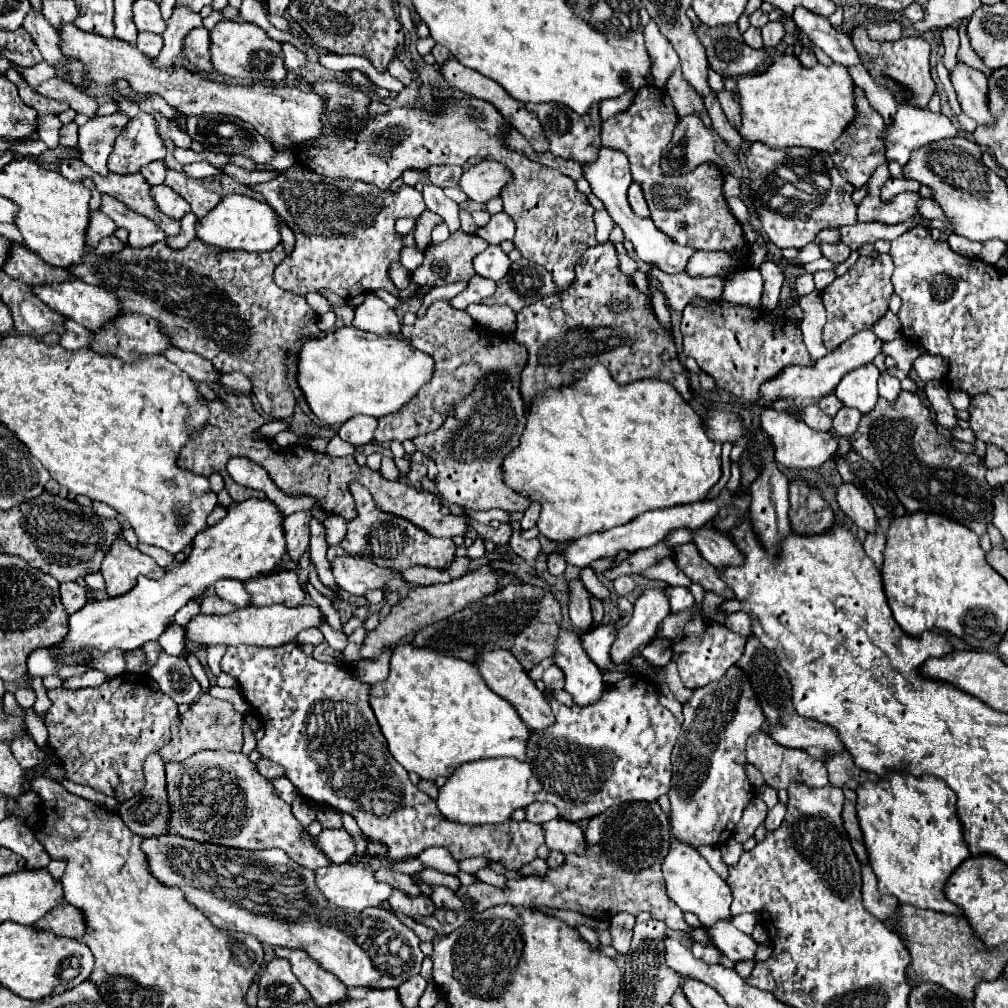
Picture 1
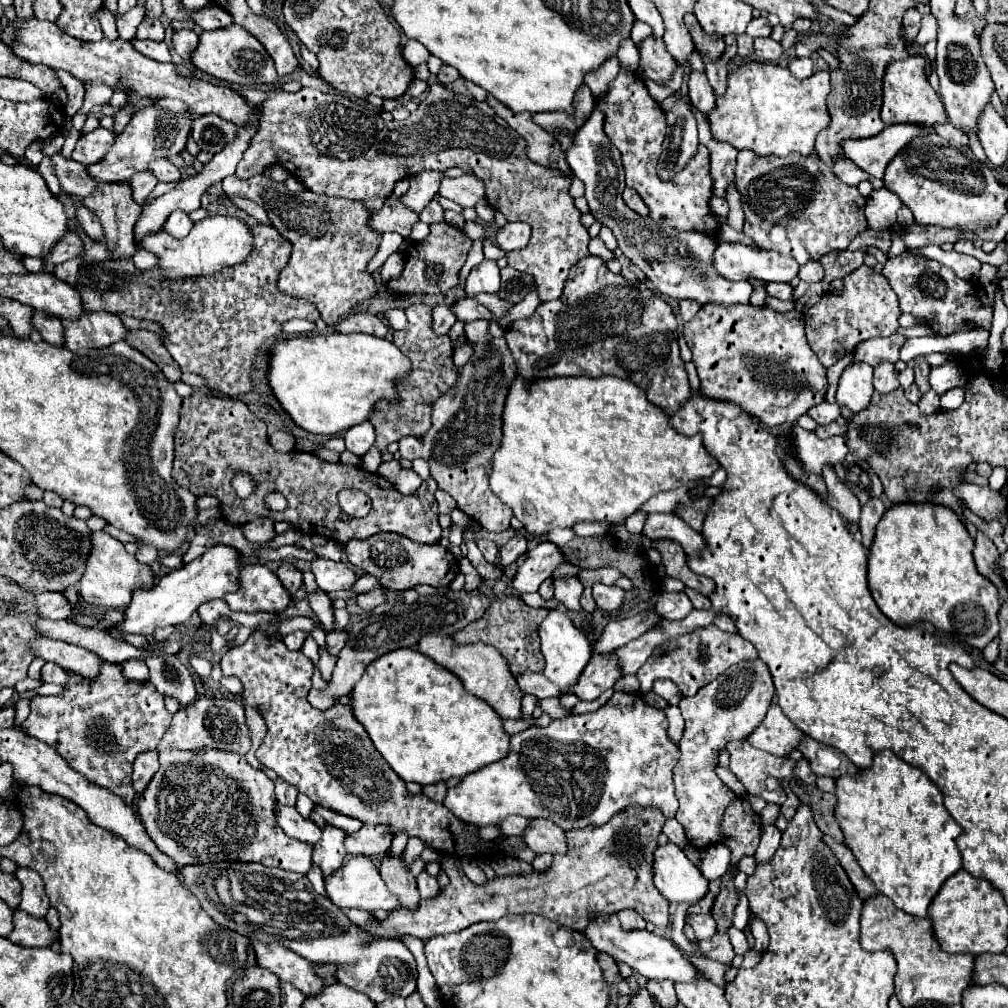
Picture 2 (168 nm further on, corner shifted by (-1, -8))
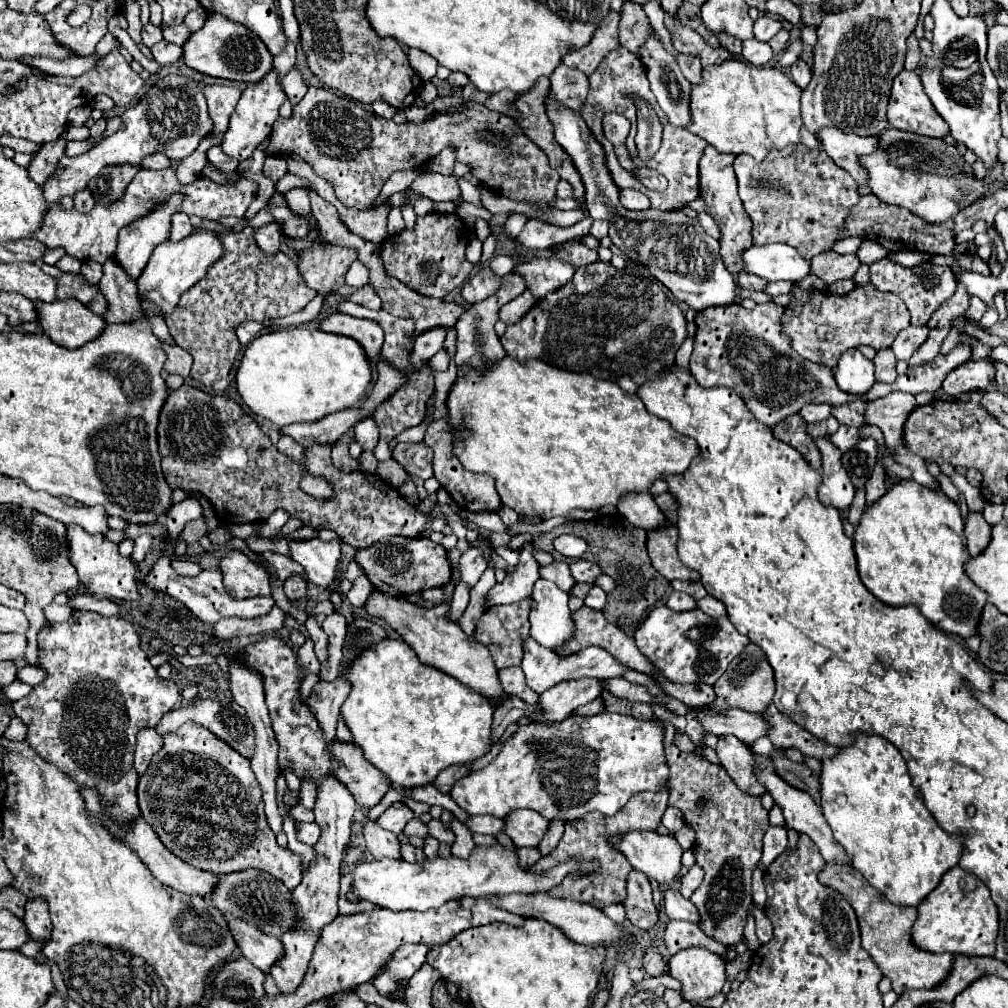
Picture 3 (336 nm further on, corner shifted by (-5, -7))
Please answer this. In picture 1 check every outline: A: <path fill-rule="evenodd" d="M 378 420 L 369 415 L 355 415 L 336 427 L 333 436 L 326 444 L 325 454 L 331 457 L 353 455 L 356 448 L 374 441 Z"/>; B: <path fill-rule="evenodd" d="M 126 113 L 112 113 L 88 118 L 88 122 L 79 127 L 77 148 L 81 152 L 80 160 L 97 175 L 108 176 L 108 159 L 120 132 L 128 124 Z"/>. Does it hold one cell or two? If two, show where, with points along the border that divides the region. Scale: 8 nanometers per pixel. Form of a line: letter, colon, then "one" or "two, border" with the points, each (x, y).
A: two, border (334, 432), (345, 441), (355, 448)
B: one

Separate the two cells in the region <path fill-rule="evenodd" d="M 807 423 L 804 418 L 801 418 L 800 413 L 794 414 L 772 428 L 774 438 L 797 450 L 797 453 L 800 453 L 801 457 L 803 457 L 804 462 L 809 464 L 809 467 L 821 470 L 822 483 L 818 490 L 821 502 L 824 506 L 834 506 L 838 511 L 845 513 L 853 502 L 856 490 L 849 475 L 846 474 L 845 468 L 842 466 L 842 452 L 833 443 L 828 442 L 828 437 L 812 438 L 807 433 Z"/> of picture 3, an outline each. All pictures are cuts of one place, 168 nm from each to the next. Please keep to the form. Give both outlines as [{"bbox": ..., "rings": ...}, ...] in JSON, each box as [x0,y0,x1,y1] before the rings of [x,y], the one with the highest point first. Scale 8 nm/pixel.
[{"bbox":[772,413,822,470],"rings":[[[800,413],[794,414],[784,422],[780,422],[772,428],[774,438],[785,442],[791,446],[797,453],[801,454],[803,460],[809,467],[815,470],[822,469],[822,456],[815,445],[814,438],[807,433],[807,423],[801,418]]]},{"bbox":[814,437,855,513],"rings":[[[828,437],[814,439],[822,456],[822,483],[818,490],[824,506],[834,506],[845,513],[855,496],[855,486],[842,466],[842,452],[828,442]]]}]

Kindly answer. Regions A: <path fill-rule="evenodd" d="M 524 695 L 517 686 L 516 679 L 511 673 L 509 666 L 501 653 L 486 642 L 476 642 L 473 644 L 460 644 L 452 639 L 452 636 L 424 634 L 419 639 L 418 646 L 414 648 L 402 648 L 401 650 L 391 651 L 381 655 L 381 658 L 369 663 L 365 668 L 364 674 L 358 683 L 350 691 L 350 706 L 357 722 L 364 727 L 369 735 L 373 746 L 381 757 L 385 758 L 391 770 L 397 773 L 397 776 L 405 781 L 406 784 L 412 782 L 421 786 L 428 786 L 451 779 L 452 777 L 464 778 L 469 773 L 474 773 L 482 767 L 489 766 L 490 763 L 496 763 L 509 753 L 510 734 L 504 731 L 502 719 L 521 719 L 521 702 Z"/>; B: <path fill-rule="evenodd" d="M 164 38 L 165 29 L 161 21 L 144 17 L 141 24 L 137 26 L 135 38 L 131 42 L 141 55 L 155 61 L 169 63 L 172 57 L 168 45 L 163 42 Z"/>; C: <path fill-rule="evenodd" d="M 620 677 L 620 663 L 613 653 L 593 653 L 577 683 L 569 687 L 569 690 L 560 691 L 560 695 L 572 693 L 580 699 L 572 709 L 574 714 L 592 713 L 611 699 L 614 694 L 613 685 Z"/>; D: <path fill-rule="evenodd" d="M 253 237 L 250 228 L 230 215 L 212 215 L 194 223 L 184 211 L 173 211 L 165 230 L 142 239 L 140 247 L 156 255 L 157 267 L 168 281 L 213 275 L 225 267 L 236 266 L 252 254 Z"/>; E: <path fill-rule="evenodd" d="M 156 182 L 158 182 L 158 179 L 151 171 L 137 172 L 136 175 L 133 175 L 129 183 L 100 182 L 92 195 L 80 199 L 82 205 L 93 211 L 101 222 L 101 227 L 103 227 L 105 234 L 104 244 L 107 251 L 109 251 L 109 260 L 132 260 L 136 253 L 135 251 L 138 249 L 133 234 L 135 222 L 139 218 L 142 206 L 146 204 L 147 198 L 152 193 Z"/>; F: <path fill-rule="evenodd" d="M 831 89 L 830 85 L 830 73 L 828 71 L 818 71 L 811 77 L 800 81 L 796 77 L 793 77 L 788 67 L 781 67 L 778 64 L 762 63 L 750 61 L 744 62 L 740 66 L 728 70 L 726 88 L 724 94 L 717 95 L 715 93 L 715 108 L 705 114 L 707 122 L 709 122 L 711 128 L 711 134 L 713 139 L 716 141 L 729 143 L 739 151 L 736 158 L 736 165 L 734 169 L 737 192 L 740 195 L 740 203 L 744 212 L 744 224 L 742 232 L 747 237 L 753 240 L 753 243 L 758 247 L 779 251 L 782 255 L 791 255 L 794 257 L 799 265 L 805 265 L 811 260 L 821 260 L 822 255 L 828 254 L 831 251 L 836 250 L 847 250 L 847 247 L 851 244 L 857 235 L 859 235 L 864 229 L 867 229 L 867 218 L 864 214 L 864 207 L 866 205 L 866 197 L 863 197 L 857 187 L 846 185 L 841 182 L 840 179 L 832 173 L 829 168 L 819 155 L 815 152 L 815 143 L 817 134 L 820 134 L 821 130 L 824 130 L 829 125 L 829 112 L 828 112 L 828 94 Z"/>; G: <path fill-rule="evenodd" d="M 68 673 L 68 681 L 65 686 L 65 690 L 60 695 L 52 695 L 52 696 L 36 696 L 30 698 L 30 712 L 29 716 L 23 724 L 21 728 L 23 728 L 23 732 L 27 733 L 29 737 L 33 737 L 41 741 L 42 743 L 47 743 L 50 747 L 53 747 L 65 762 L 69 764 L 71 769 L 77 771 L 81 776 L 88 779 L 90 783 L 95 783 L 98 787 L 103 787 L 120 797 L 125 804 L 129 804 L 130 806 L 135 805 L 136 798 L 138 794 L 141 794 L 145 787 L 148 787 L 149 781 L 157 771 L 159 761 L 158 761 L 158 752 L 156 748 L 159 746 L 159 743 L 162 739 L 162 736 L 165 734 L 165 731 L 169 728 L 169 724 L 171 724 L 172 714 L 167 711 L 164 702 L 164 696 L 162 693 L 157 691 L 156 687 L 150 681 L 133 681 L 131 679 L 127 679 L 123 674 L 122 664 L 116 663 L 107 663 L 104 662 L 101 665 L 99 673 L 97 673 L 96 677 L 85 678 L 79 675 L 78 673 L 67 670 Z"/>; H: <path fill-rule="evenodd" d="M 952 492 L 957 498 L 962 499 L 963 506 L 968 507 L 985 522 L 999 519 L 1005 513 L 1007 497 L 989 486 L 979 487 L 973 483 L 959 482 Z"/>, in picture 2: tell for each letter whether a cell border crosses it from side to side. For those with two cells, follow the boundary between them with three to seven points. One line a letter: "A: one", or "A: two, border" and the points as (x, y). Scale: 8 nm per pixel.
A: two, border (416, 648), (428, 658), (448, 669), (457, 677), (468, 692), (484, 700), (502, 718)
B: two, border (135, 38), (149, 39), (162, 41)
C: two, border (612, 688), (610, 687), (605, 690), (593, 700), (580, 700)
D: two, border (193, 224), (183, 238), (177, 238), (164, 231)
E: two, border (129, 183), (131, 197), (141, 206)
F: two, border (739, 151), (750, 149), (757, 155), (774, 156), (784, 156), (792, 152), (814, 152)
G: two, border (155, 749), (141, 751), (132, 761), (131, 783), (133, 790), (137, 794)
H: one

